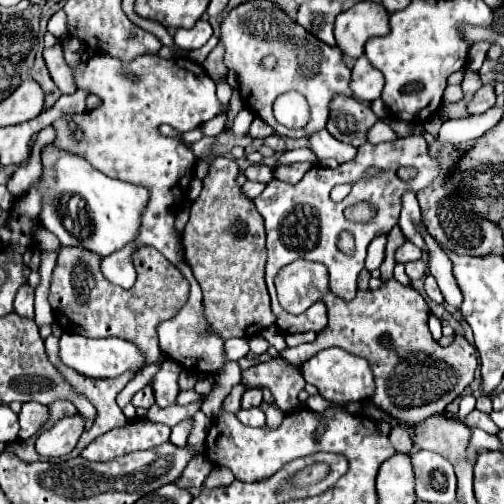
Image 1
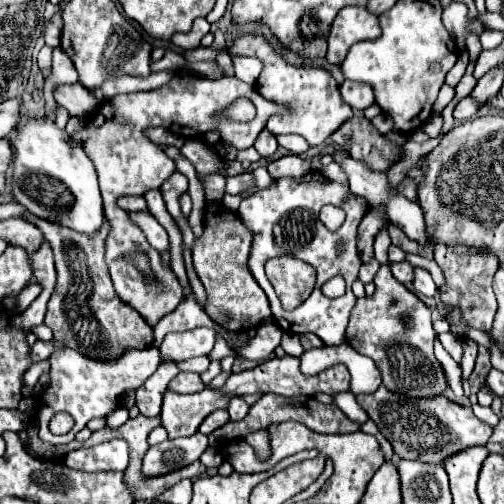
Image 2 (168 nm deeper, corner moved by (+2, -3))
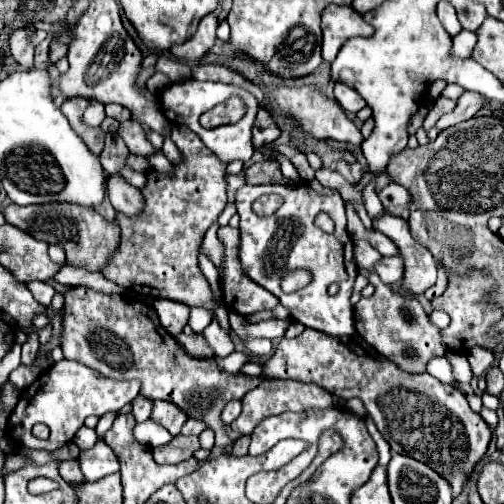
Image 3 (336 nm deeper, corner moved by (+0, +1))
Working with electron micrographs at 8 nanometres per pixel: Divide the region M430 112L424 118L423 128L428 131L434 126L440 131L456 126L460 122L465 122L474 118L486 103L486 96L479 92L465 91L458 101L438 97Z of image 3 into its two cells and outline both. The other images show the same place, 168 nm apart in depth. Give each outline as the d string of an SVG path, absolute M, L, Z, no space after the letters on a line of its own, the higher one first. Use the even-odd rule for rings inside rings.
M465 91L457 101L457 107L450 113L441 115L437 121L436 127L443 131L449 127L456 126L460 122L465 122L474 118L475 114L479 112L486 103L486 96L479 94L479 92Z
M438 97L434 99L435 103L433 108L431 108L430 112L428 112L427 116L424 118L423 128L428 131L431 130L434 126L436 126L437 121L441 118L441 115L445 115L450 113L452 110L457 107L457 101L453 99L447 99L443 97Z

